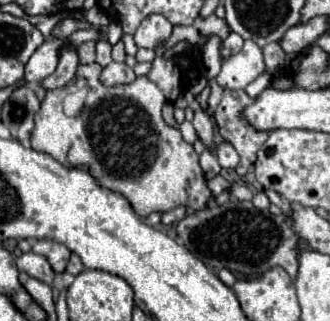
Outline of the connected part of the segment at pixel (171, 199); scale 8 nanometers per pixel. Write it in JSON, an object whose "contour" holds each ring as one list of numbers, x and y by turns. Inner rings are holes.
{"contour":[[99,63,77,67,77,77,85,79,89,93,81,113,75,117,67,117,61,101,55,101,55,95,47,91,35,115,31,147,49,153,61,165,87,169,101,187,125,195,141,219,153,211,165,213,179,205,205,209,211,191,207,189,199,155,193,151,193,145,183,141,179,129,163,121,163,91,149,77,137,77,129,85,107,87,99,75]]}

